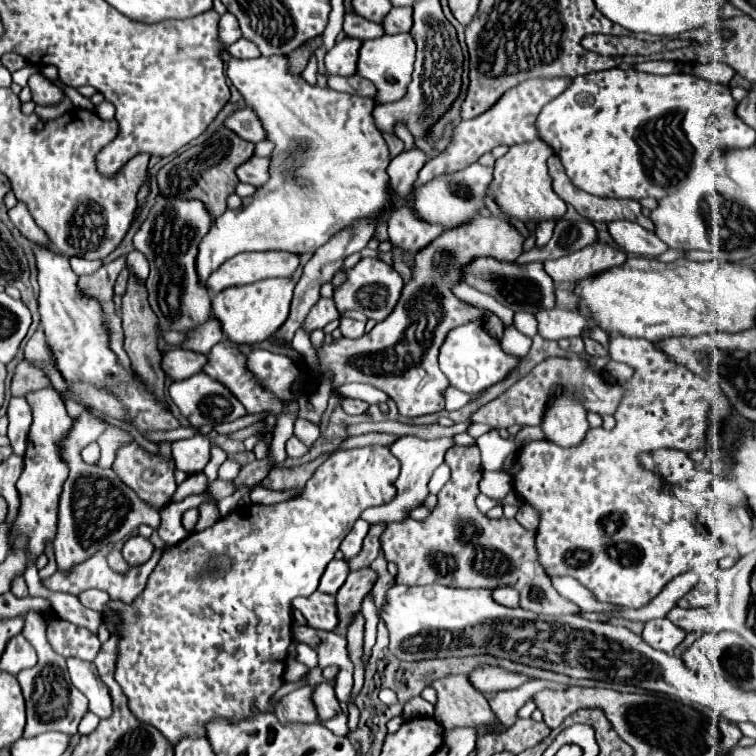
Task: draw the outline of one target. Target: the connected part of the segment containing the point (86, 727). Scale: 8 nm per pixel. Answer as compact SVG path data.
M87 712L87 714L83 716L81 724L79 724L79 732L81 732L81 734L89 734L89 732L95 730L97 724L99 724L99 718L93 716L93 712Z

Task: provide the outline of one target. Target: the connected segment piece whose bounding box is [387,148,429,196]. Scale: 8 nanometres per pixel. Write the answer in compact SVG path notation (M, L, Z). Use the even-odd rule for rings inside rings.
M411 148L407 152L401 152L399 156L395 156L391 160L387 172L391 178L391 186L399 196L405 196L413 188L417 174L425 166L427 160L429 160L429 156L419 148Z

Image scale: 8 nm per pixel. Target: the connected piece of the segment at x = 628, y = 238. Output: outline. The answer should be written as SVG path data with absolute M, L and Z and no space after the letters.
M625 220L611 222L609 234L613 236L613 240L617 242L619 248L623 248L625 252L639 254L639 256L655 258L669 248L663 240L659 240L659 236L655 232L649 232L649 230L641 228L639 224L625 222Z

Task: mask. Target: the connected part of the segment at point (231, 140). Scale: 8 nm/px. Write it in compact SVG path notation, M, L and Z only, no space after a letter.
M221 126L201 146L187 148L183 154L175 156L157 172L159 196L181 198L181 200L201 200L209 216L217 220L217 216L221 216L227 210L227 198L235 192L235 186L239 184L235 174L237 166L245 164L245 160L249 160L253 152L255 152L255 144L239 138L233 130Z

